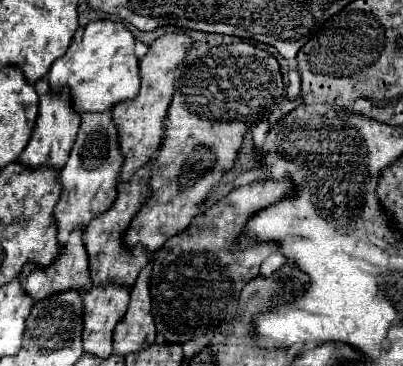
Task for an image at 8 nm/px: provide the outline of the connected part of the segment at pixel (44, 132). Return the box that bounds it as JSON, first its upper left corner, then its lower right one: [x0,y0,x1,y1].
[19,90,81,170]

